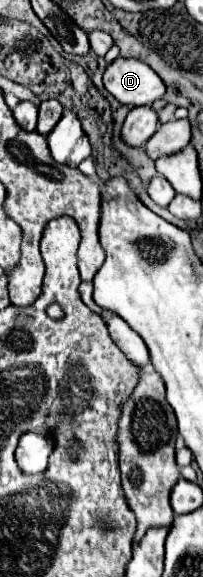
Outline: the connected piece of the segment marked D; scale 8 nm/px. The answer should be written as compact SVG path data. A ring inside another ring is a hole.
M118 56L112 64L108 64L106 72L104 72L104 88L122 104L126 106L144 106L144 104L152 104L154 100L162 98L166 92L166 86L162 82L162 78L142 60L136 58L122 58Z

